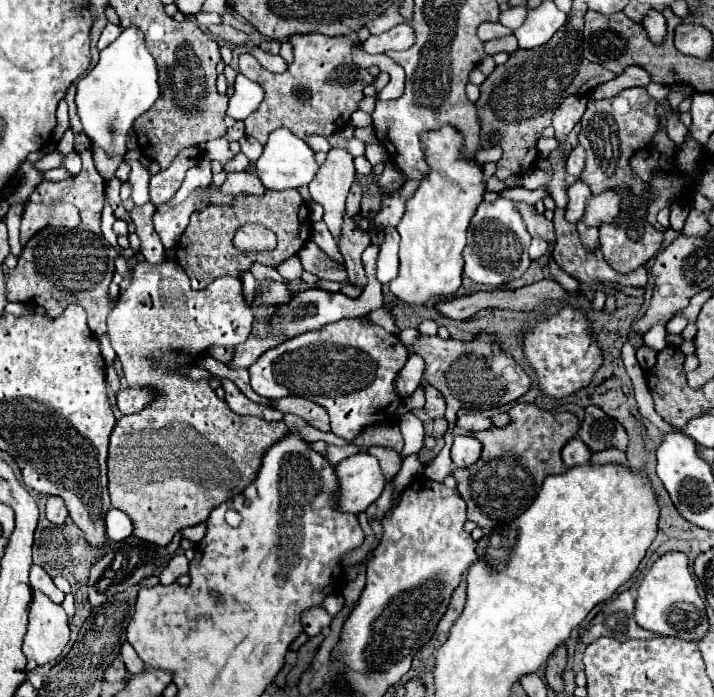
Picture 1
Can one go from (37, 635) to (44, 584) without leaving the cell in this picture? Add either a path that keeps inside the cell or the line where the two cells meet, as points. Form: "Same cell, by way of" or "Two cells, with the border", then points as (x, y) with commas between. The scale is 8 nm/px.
Two cells, with the border (33, 590), (39, 590), (40, 592), (42, 592), (42, 594), (46, 594), (48, 598), (51, 598), (56, 604), (62, 605)

